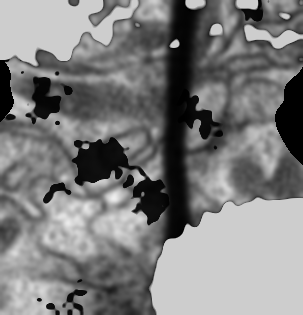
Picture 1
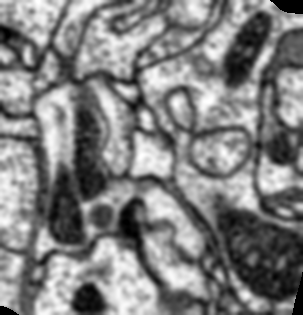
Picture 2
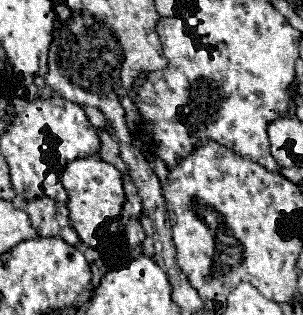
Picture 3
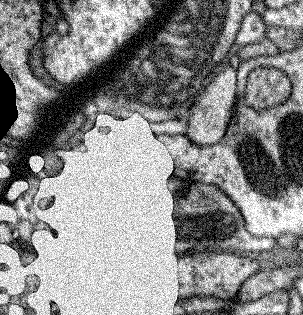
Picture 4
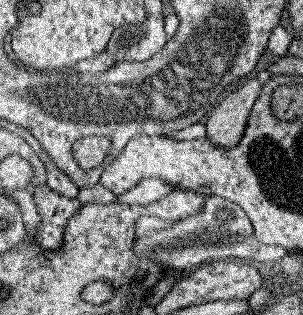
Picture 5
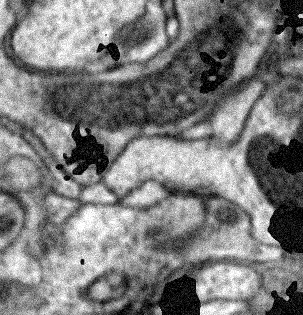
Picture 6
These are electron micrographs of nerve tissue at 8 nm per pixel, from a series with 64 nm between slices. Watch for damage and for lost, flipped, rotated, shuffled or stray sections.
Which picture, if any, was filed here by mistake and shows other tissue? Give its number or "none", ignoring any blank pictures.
3

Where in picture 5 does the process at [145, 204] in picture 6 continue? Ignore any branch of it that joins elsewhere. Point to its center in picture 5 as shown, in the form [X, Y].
[148, 191]

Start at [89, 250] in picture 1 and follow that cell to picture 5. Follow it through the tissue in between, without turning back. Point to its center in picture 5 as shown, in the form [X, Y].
[55, 211]

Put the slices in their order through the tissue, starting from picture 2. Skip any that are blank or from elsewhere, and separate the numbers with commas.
2, 1, 4, 5, 6

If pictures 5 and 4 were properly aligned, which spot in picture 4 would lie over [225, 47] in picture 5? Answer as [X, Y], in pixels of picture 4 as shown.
[204, 34]

